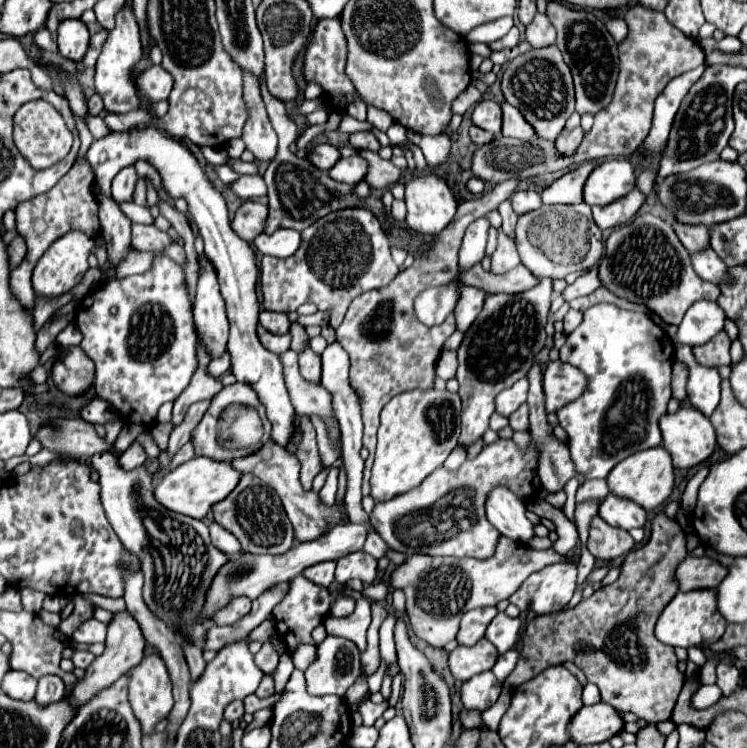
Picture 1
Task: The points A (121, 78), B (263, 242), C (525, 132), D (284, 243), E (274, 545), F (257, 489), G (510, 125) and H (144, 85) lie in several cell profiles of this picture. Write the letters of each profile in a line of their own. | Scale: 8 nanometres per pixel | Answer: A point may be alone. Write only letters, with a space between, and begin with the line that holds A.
A
B D
C G
E F
H

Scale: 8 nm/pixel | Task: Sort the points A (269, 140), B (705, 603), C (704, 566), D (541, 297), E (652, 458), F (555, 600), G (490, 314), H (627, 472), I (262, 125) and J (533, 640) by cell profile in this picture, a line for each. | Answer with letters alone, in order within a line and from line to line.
A I
B
C
D G
E H
F
J

